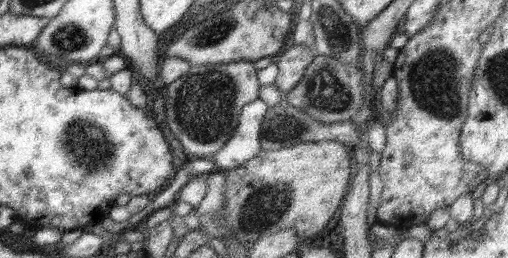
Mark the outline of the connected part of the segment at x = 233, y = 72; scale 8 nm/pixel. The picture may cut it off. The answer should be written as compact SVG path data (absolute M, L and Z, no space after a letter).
M250 61L190 66L187 73L166 85L166 124L191 159L210 158L234 134L244 105L257 99L260 85Z

